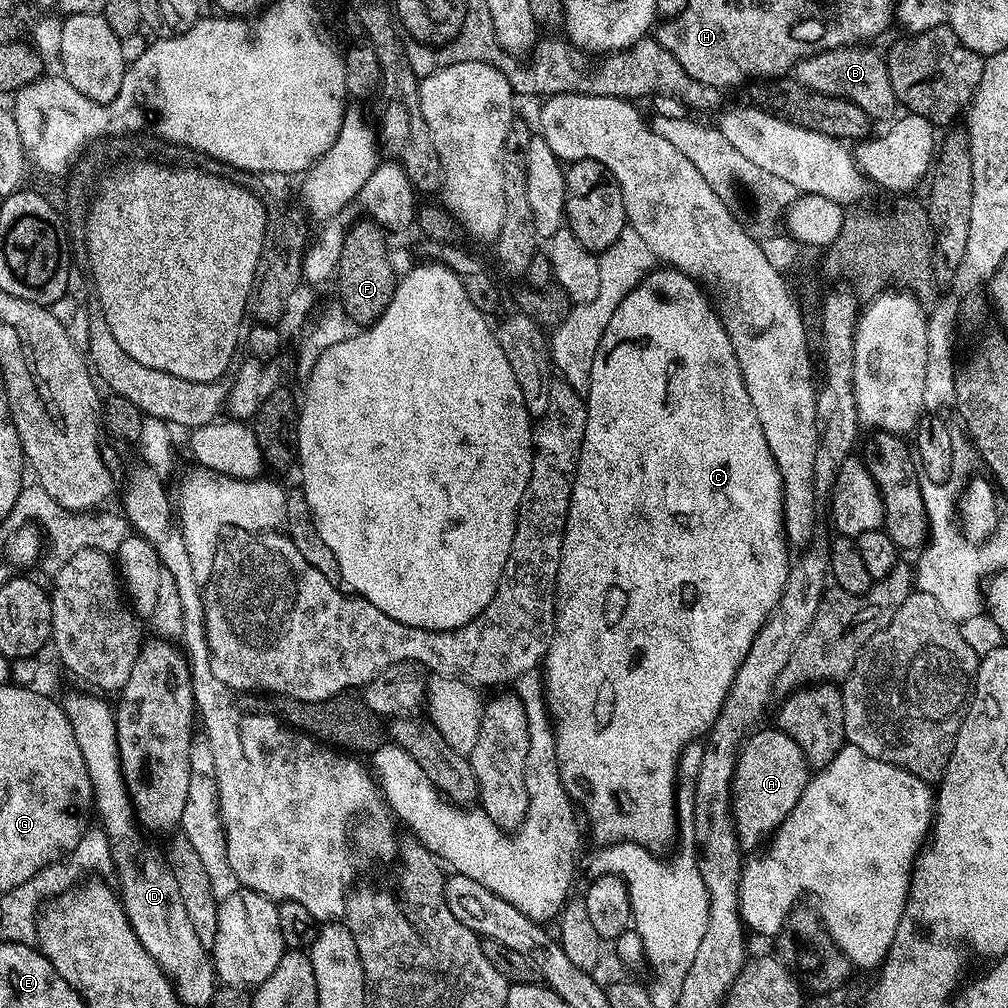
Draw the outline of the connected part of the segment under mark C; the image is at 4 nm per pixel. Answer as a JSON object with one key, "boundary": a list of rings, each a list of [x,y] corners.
{"boundary":[[[660,266],[648,273],[641,280],[640,285],[626,294],[614,310],[614,318],[606,326],[602,334],[602,342],[592,359],[592,373],[586,381],[586,403],[588,405],[588,417],[586,418],[586,430],[584,441],[580,451],[580,461],[576,467],[576,477],[572,487],[572,497],[568,507],[568,521],[564,527],[564,541],[562,542],[562,554],[560,555],[560,569],[556,579],[556,624],[550,630],[548,637],[548,650],[544,653],[542,661],[542,683],[546,693],[546,703],[554,717],[554,731],[556,733],[556,764],[560,768],[560,780],[568,795],[576,798],[584,796],[584,804],[588,807],[588,820],[592,823],[592,832],[606,842],[631,842],[636,841],[653,849],[660,848],[663,844],[671,842],[678,836],[678,805],[676,803],[676,789],[678,787],[678,769],[680,766],[680,752],[697,738],[703,737],[711,729],[712,724],[718,718],[722,710],[724,700],[728,696],[730,686],[738,674],[738,666],[742,666],[742,658],[750,650],[758,630],[766,622],[766,618],[776,608],[778,598],[782,598],[782,590],[786,586],[790,575],[790,560],[788,564],[788,551],[790,545],[784,535],[784,482],[780,477],[780,468],[766,440],[766,434],[762,432],[760,418],[756,413],[754,402],[750,402],[750,394],[744,385],[744,375],[740,373],[740,363],[736,357],[736,346],[728,336],[726,324],[716,317],[710,301],[704,297],[704,292],[699,288],[697,281],[687,272],[681,272],[671,266]]]}

